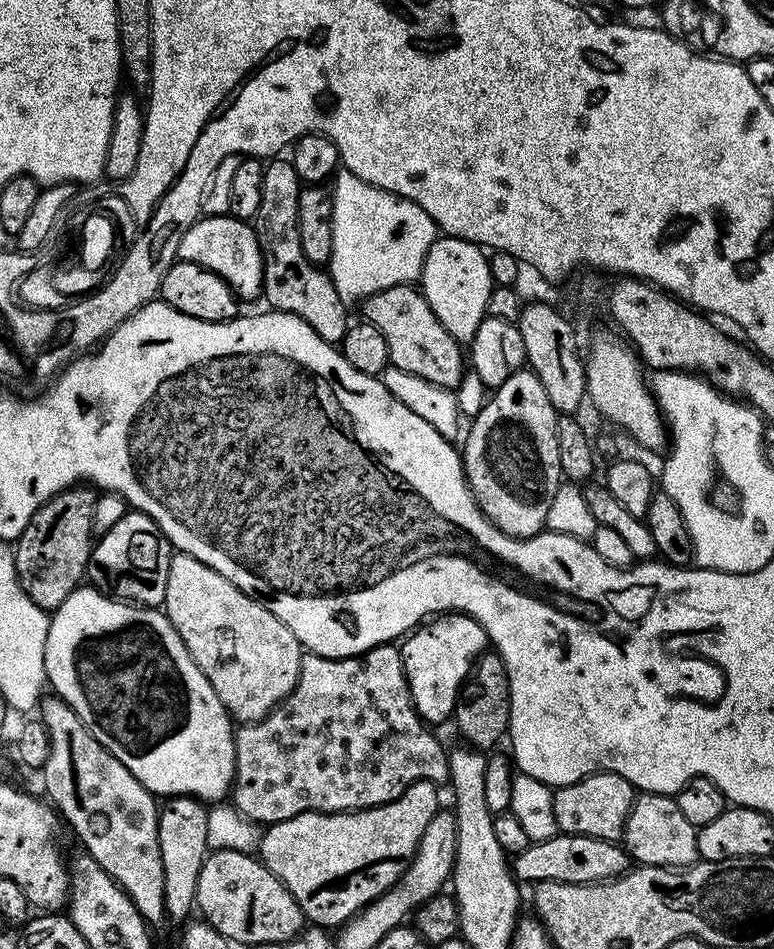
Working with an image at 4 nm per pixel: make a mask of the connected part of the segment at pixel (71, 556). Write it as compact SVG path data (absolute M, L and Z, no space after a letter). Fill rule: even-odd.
M88 486L59 492L32 515L26 530L22 530L19 540L15 541L16 579L38 607L55 610L66 602L75 588L81 587L88 571L88 560L92 557L91 518L97 497L97 493Z

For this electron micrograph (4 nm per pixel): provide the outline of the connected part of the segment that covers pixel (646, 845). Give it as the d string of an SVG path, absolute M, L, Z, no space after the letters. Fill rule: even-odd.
M640 792L632 804L630 818L622 837L622 847L629 857L640 866L659 868L689 868L700 860L698 829L678 810L678 802L672 796L657 792Z

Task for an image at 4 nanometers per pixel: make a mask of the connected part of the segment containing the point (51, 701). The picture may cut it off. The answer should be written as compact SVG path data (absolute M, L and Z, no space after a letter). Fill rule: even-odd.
M48 694L40 701L38 709L38 718L46 726L48 737L50 738L50 754L46 758L42 769L44 775L44 788L48 791L47 799L50 801L51 807L62 817L66 823L72 827L72 832L78 839L84 843L83 851L94 858L94 862L98 862L98 866L102 866L102 870L106 870L106 874L112 879L119 888L128 895L130 902L134 902L134 906L138 910L138 914L150 926L165 923L166 913L164 911L164 875L162 874L162 850L158 850L158 818L160 810L158 800L153 793L146 790L146 786L142 786L142 782L138 782L138 778L134 778L134 774L130 774L130 770L126 770L126 766L122 766L122 762L118 762L118 758L114 758L114 754L110 754L110 750L106 750L106 746L102 746L102 742L98 742L98 738L94 738L91 730L84 727L83 722L78 718L78 714L65 700L61 700L55 694Z

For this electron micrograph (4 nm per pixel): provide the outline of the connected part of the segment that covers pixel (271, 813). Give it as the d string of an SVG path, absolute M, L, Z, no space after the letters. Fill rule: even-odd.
M395 643L380 644L355 658L343 660L331 660L328 656L315 654L301 655L298 682L292 693L255 724L246 724L235 729L236 773L232 779L231 807L253 824L267 826L282 822L286 818L294 818L303 812L355 812L358 808L377 808L386 802L394 802L407 788L414 786L414 782L431 780L437 786L443 785L448 778L448 752L432 732L435 731L425 724L412 705L412 695L404 677L404 663Z

